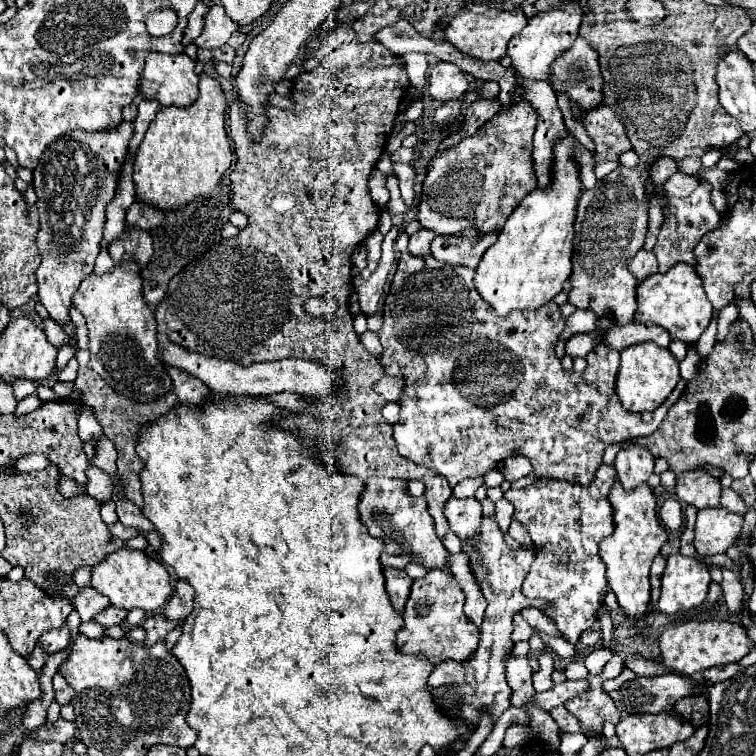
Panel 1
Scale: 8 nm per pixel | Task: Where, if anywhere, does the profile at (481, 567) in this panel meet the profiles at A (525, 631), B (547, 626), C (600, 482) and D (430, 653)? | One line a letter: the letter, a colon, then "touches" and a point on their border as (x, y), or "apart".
A: touches (512, 626)
B: touches (532, 607)
C: touches (524, 580)
D: touches (465, 659)

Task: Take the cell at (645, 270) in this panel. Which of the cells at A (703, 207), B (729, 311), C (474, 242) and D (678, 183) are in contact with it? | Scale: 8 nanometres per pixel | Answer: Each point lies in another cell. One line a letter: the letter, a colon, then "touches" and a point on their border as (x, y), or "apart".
A: touches (656, 259)
B: apart
C: apart
D: apart

